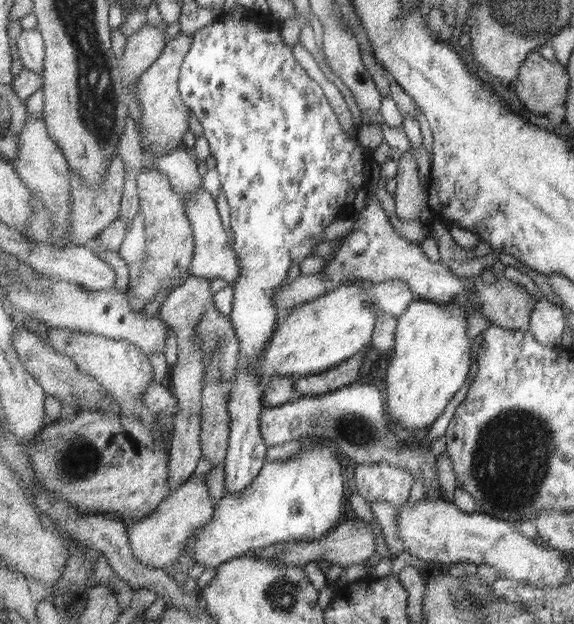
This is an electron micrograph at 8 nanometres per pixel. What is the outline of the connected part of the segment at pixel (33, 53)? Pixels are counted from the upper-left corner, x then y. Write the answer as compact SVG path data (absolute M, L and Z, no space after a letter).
M37 27L32 30L21 30L16 39L16 57L18 57L25 69L31 69L43 77L46 61L46 44L44 35Z

